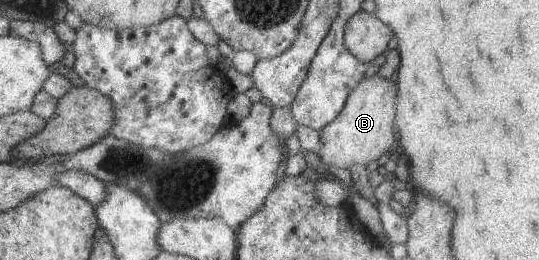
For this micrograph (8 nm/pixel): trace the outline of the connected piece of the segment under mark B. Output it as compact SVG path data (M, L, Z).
M374 73L372 76L362 77L360 82L357 82L356 86L348 93L344 106L339 114L336 115L336 118L318 131L320 146L315 153L319 160L334 168L347 169L353 164L368 165L372 163L373 160L376 160L378 156L389 151L392 144L394 144L394 140L397 139L395 126L393 125L395 107L394 94L396 94L396 86L394 86L392 80L381 77L377 73Z

